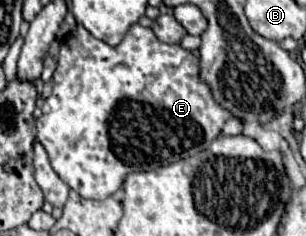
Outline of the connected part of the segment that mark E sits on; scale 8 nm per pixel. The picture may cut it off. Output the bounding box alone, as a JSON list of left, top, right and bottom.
[36,24,230,200]

